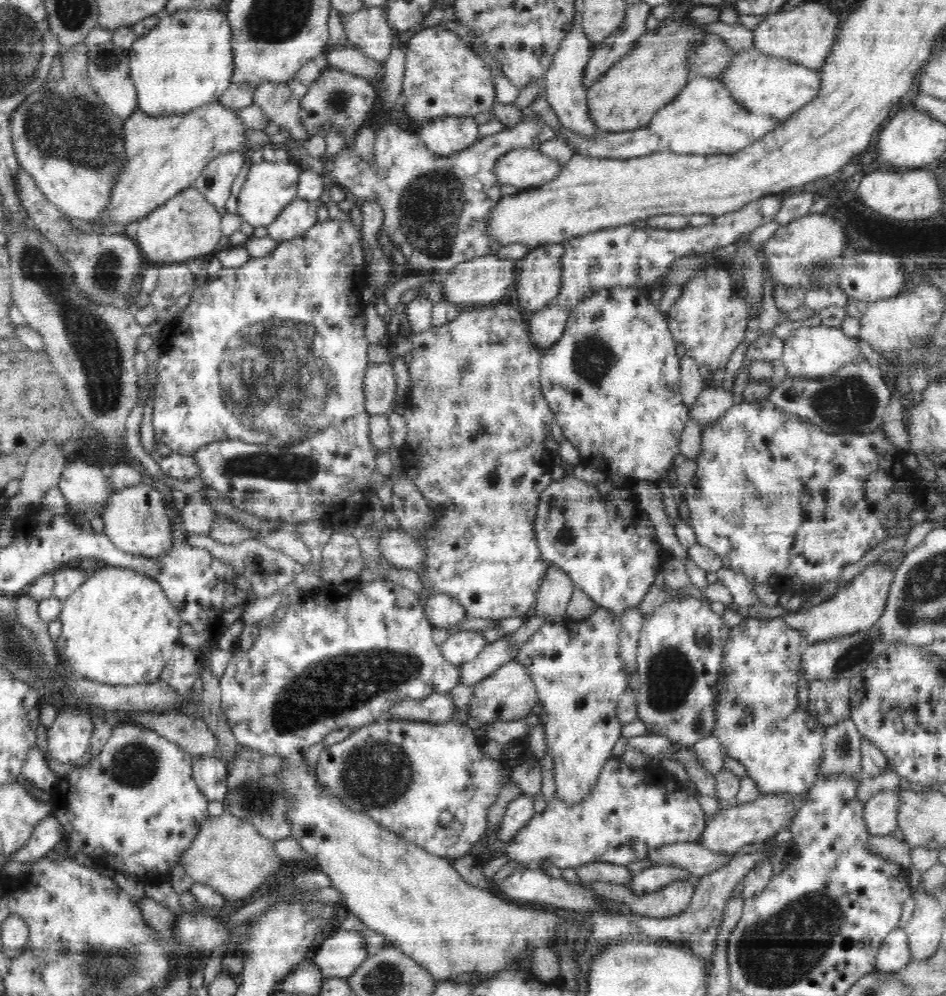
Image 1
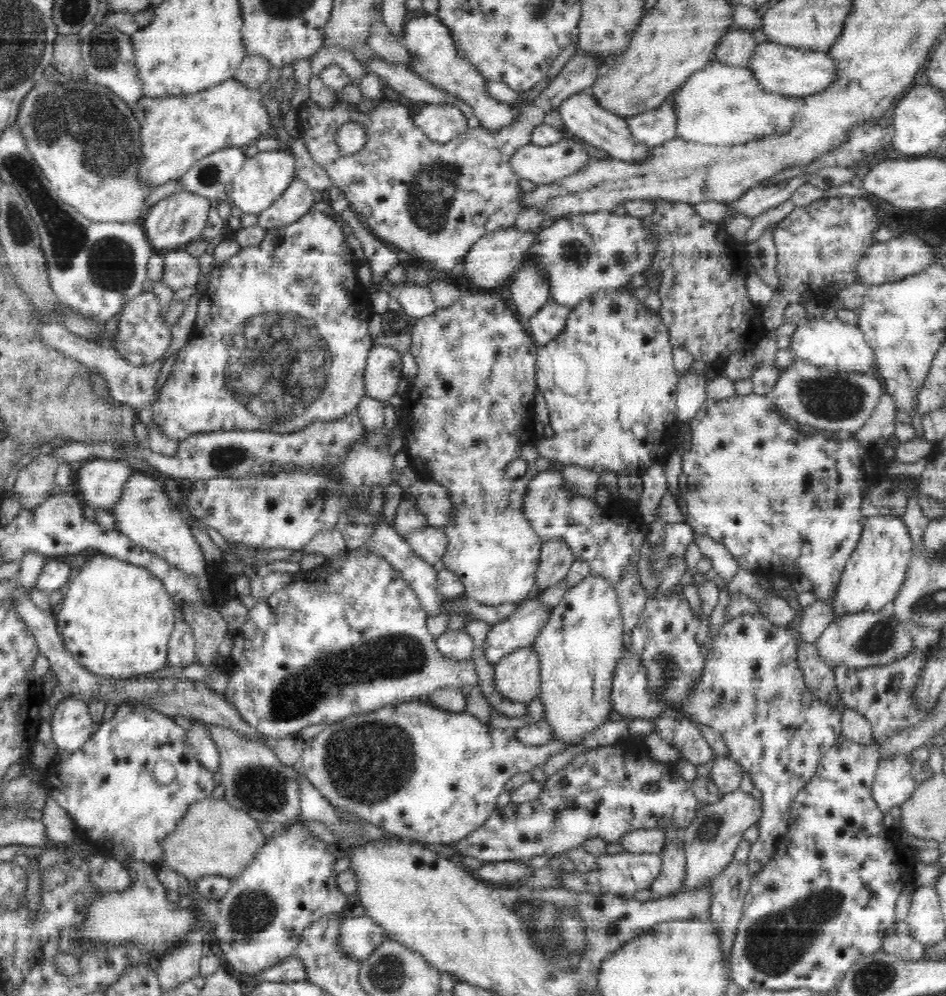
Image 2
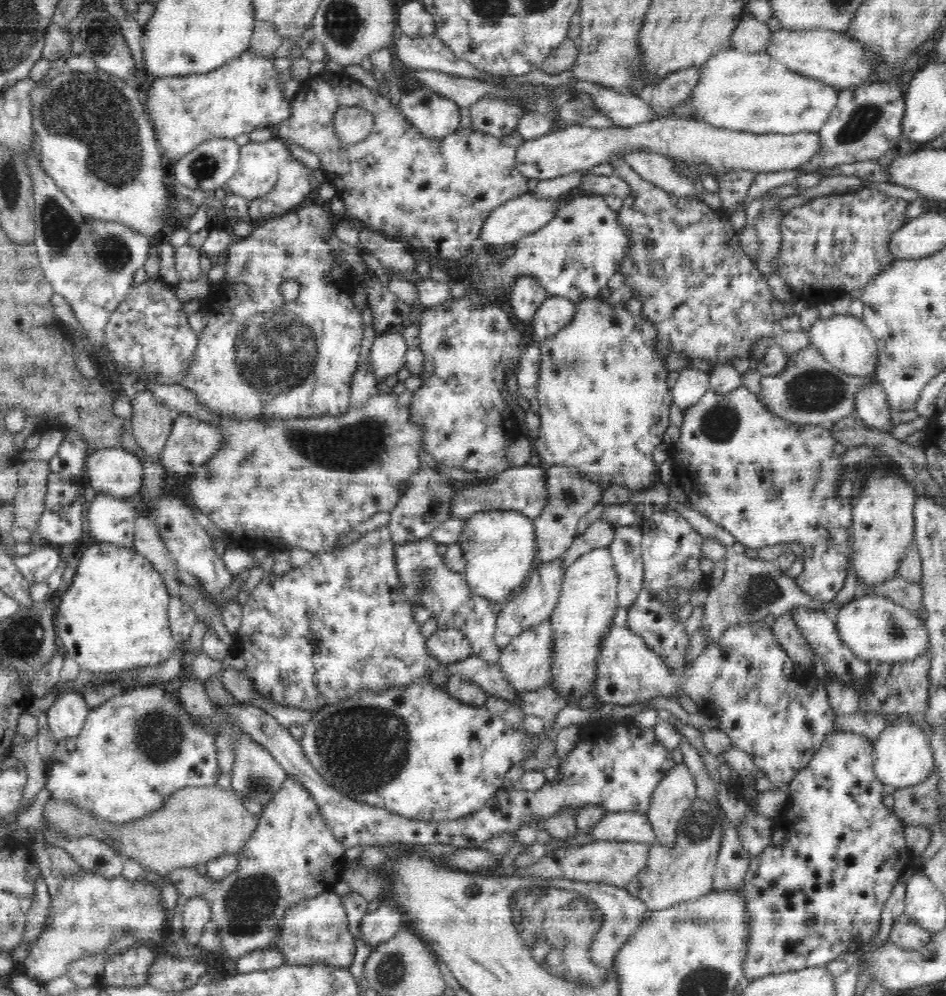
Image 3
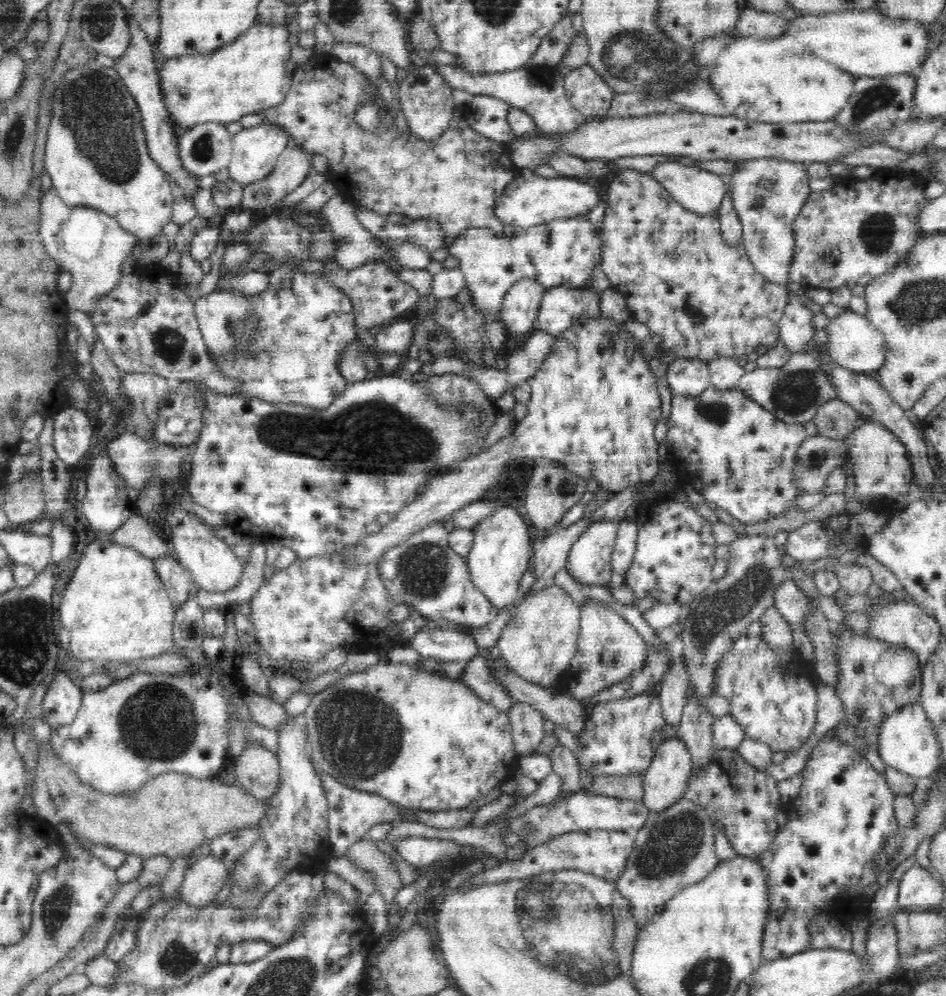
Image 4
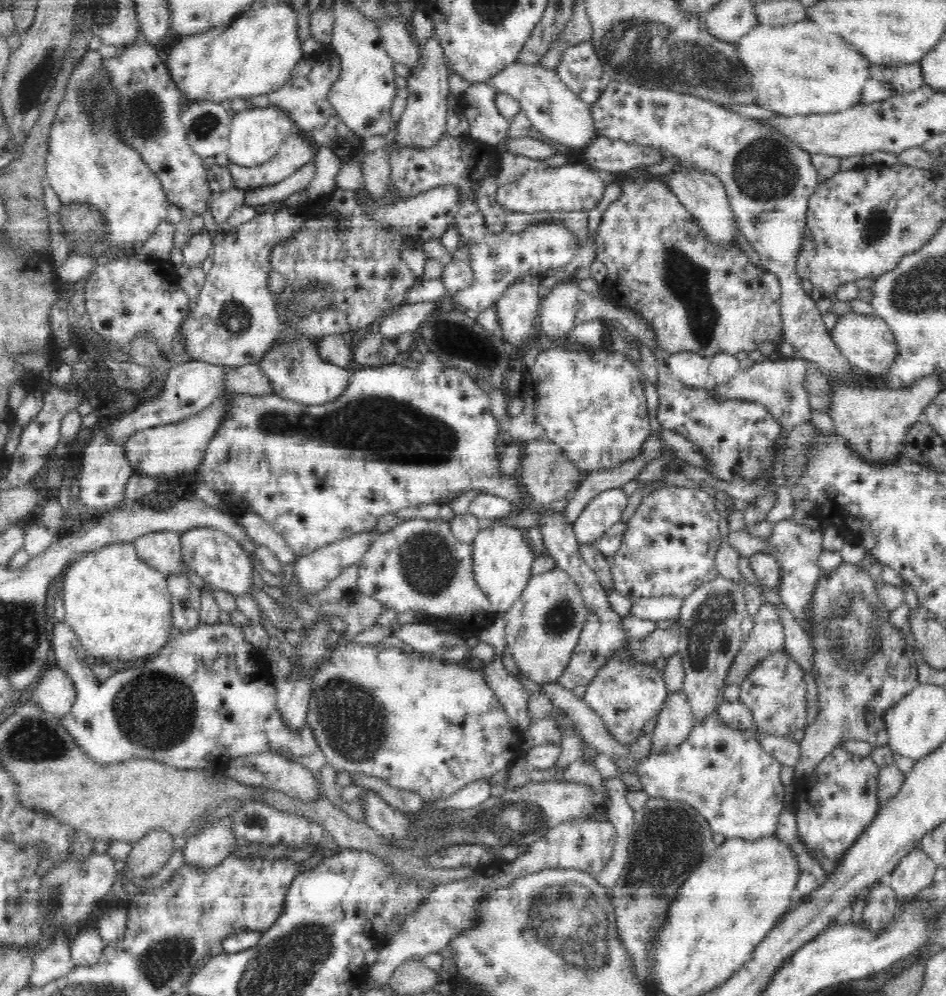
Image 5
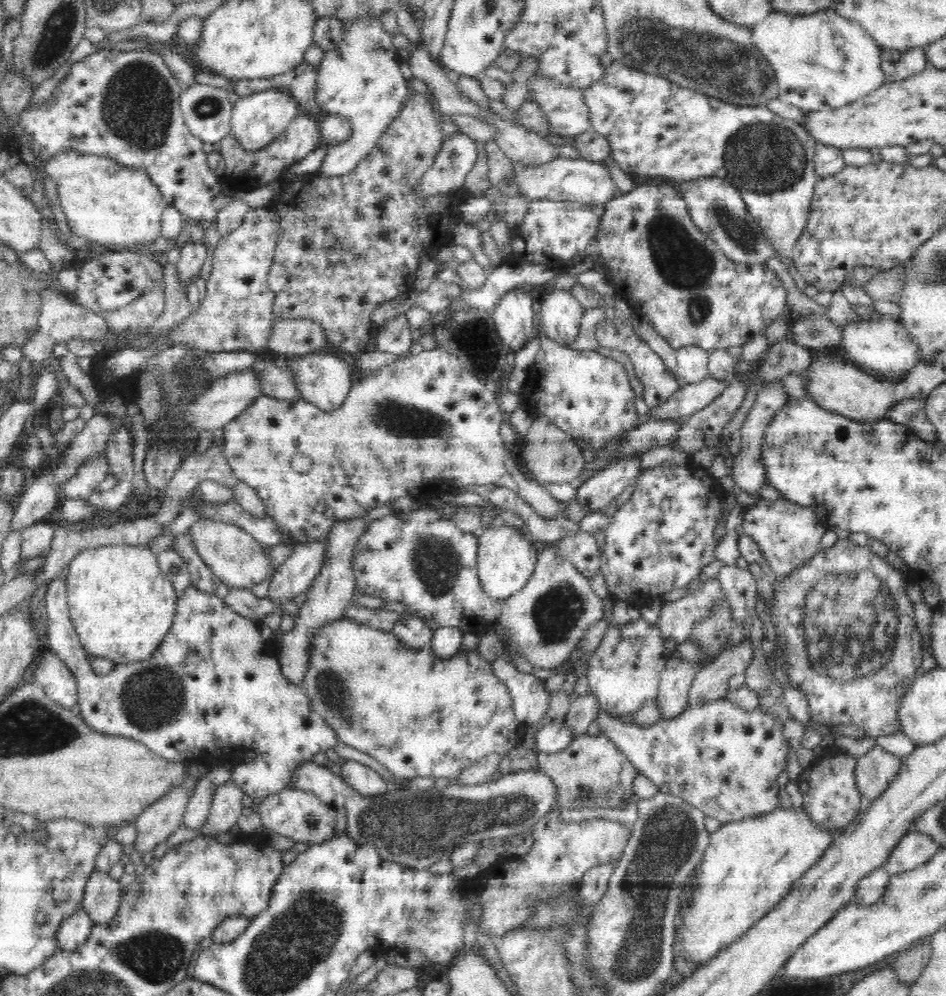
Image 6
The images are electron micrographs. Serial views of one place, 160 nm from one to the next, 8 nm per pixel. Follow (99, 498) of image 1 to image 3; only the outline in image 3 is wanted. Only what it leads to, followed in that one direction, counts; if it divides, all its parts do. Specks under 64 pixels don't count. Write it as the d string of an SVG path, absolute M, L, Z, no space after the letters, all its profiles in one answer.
M122 447L97 449L87 457L84 474L96 493L126 498L141 489L143 464L136 453Z

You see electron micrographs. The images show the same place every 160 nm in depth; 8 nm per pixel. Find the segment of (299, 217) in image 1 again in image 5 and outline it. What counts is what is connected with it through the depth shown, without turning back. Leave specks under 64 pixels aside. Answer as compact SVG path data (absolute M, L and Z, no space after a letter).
M294 130L284 139L278 152L266 162L255 167L244 167L230 162L227 167L237 189L260 188L276 184L290 176L298 168L308 164L308 161L312 161L316 153L312 142Z

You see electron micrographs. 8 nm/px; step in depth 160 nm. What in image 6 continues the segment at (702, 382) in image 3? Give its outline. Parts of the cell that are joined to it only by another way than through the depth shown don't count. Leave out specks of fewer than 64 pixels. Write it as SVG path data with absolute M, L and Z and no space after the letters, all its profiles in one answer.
M696 345L677 349L677 380L682 384L692 384L709 376L708 363L713 351L704 350Z

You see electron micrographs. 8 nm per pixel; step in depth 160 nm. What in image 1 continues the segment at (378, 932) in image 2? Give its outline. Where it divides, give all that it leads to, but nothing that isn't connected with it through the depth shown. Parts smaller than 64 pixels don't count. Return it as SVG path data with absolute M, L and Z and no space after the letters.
M338 927L318 941L312 962L322 976L339 979L349 978L368 957L366 938L360 932Z

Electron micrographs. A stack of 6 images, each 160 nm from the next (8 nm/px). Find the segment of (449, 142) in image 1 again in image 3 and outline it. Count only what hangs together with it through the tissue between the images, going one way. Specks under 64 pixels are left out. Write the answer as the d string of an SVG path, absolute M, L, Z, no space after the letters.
M426 85L402 94L399 111L428 138L442 138L460 127L460 106Z

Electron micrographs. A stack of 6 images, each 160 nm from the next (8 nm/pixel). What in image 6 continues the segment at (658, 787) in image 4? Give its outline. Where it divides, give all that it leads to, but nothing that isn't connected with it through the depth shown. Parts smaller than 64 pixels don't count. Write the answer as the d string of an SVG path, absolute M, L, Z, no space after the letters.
M674 654L669 656L660 673L657 703L662 710L662 719L681 715L690 706L688 695L699 668Z

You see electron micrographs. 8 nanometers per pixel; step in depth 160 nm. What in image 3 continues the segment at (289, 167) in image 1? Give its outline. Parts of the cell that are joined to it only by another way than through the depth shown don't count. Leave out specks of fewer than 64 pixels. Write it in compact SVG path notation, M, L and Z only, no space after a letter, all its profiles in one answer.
M283 139L249 141L240 147L238 170L227 184L232 193L248 202L262 198L276 184L279 166L290 158L290 149Z

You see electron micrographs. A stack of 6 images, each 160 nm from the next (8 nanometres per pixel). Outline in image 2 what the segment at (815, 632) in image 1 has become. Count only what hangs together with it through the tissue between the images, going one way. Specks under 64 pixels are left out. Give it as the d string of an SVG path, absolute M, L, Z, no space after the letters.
M874 515L865 517L861 540L846 563L836 594L830 600L834 607L834 620L846 613L888 609L896 598L910 558L912 540L903 517L898 515Z

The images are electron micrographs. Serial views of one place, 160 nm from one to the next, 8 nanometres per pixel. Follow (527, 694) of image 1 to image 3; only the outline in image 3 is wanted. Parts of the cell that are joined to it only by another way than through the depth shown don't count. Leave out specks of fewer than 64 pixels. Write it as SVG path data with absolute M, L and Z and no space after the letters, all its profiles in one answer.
M544 619L515 636L500 651L499 663L506 681L518 692L535 691L552 683L552 621Z

